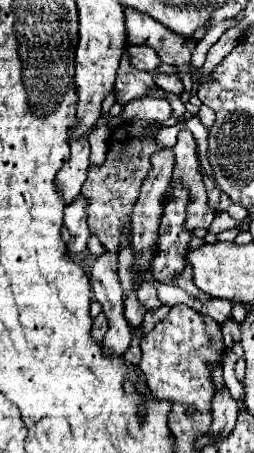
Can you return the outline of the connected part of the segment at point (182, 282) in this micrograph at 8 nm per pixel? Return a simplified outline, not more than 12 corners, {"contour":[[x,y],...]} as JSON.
{"contour":[[185,264],[183,272],[175,276],[177,288],[205,302],[211,296],[203,296],[191,280],[191,264]]}

